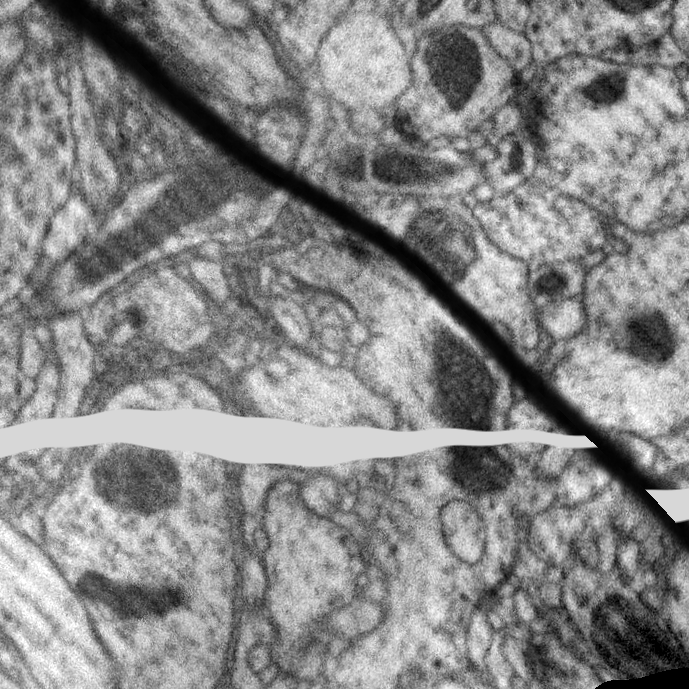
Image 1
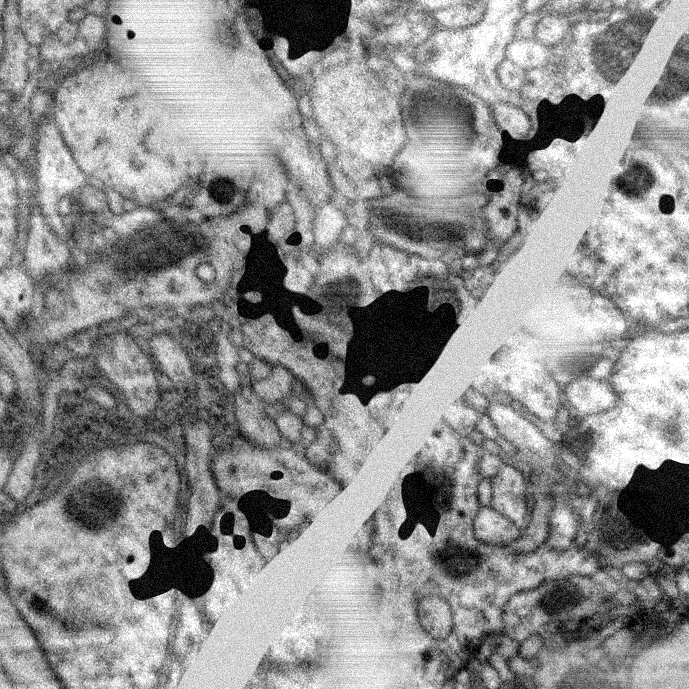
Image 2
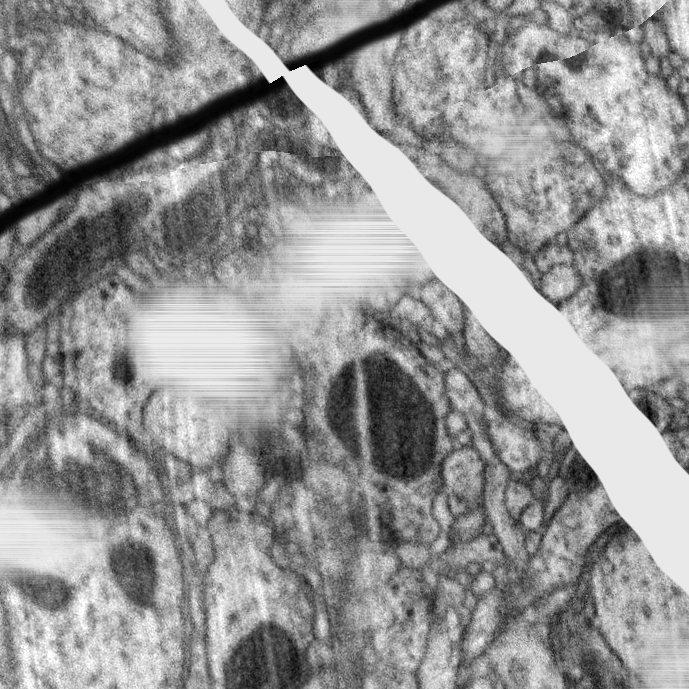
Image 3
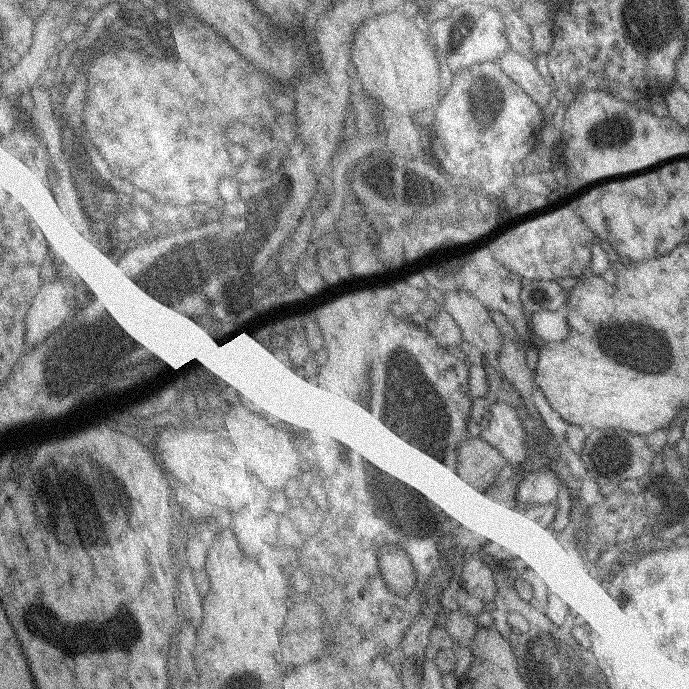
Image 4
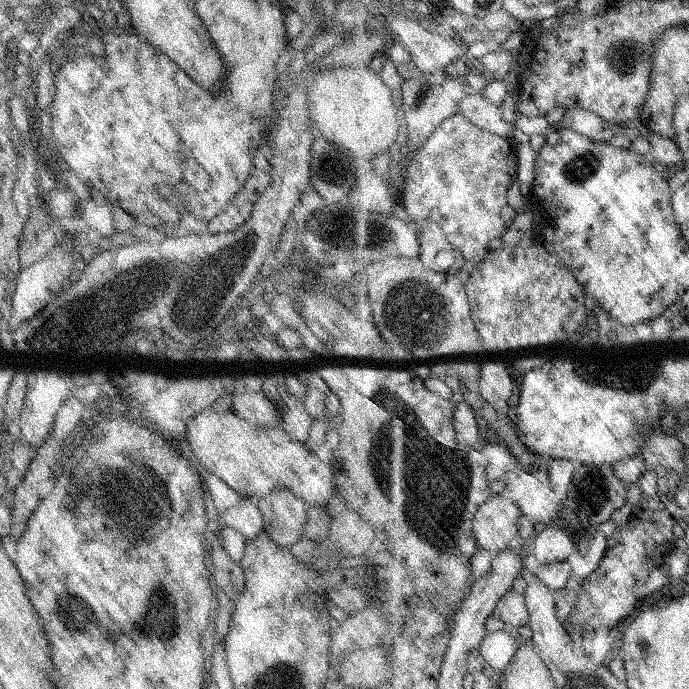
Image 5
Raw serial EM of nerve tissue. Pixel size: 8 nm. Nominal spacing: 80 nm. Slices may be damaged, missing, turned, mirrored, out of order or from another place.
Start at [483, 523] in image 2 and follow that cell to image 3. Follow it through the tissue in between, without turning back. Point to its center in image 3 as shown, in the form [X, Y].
[464, 473]

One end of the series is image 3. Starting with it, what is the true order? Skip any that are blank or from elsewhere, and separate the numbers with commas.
3, 5, 4, 1, 2

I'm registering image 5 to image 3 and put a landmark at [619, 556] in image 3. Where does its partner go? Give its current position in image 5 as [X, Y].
[653, 620]

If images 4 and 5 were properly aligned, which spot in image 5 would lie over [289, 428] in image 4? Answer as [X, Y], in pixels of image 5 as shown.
[332, 452]

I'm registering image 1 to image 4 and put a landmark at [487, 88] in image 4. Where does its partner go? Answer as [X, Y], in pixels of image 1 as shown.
[458, 55]

